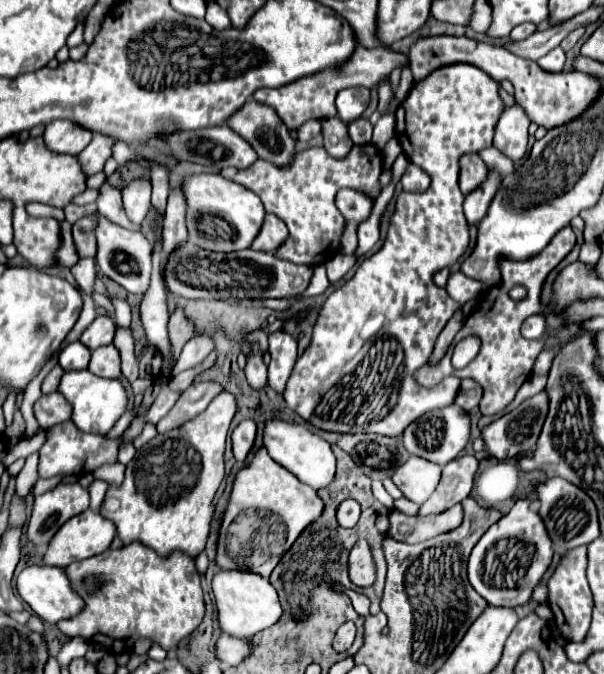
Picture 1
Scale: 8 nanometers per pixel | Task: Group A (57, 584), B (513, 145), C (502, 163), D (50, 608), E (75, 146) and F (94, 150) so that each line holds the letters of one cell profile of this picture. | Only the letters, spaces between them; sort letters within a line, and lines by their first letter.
A D
B
C
E
F

